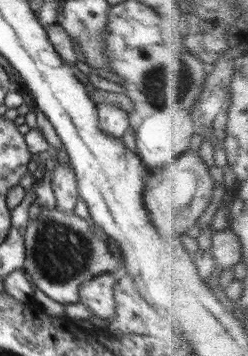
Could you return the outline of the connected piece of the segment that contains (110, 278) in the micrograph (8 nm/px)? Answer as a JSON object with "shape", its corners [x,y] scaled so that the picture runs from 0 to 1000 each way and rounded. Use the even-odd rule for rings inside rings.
{"shape":[[[419,767],[355,787],[319,817],[327,851],[411,899],[452,899],[464,888],[460,809],[472,798],[468,767]]]}

